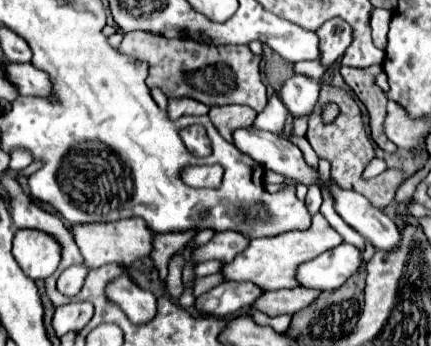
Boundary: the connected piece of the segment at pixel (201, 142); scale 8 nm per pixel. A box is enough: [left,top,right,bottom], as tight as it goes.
[181,124,211,156]

